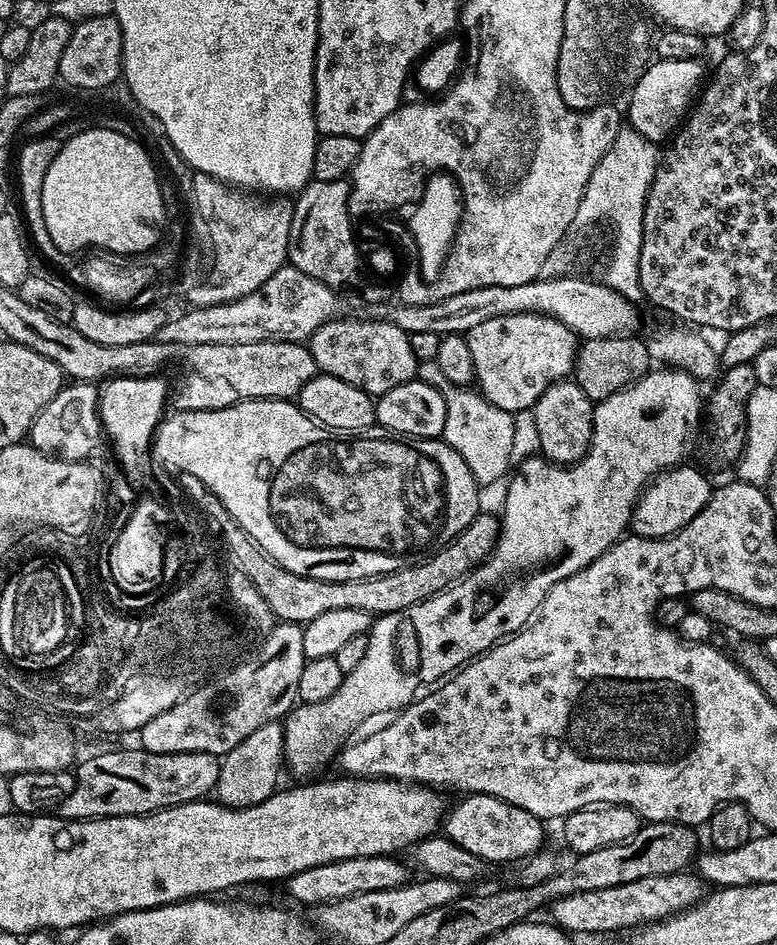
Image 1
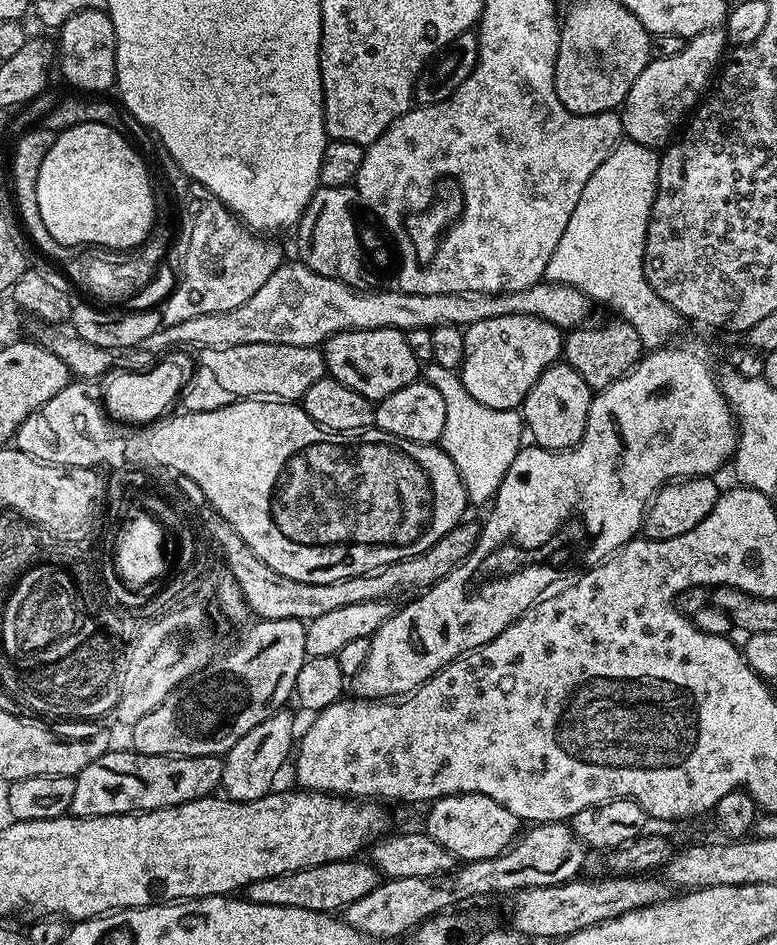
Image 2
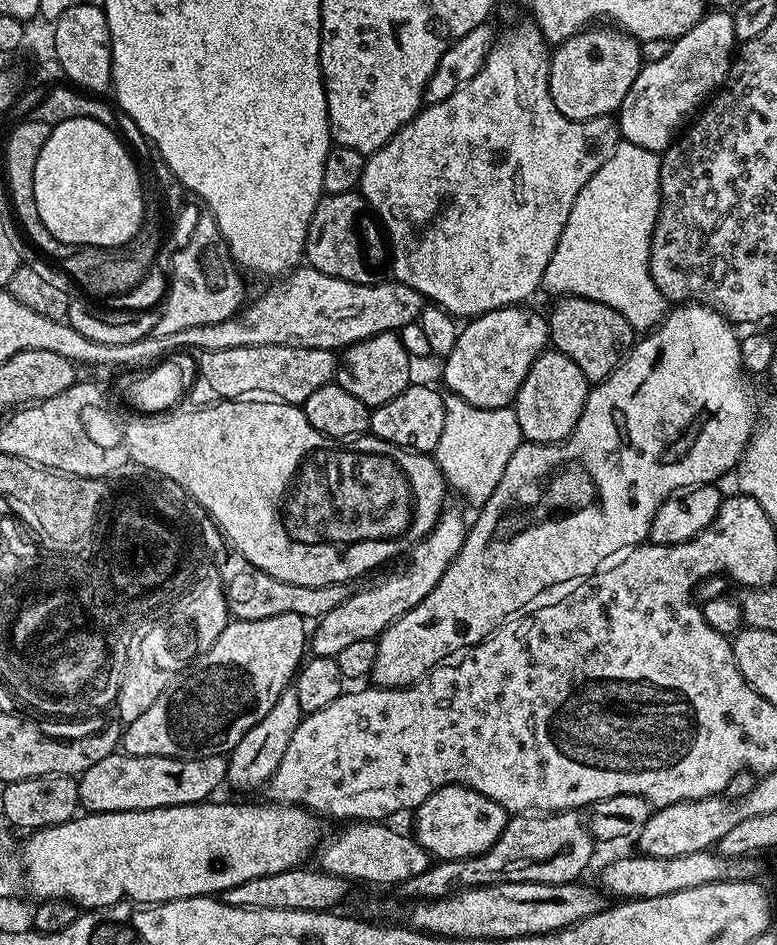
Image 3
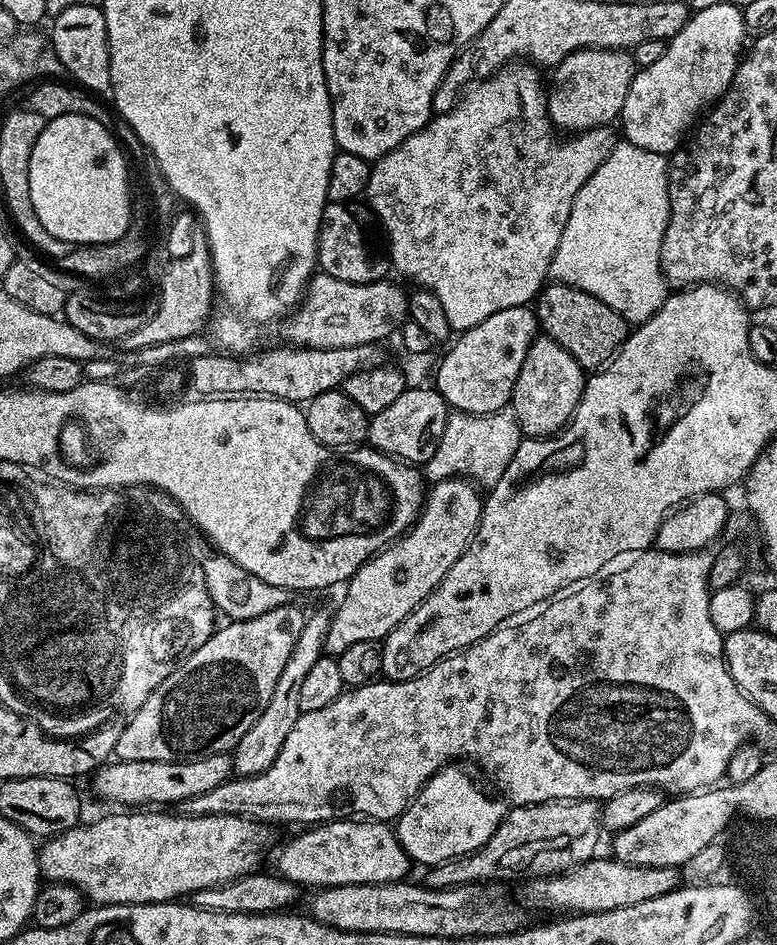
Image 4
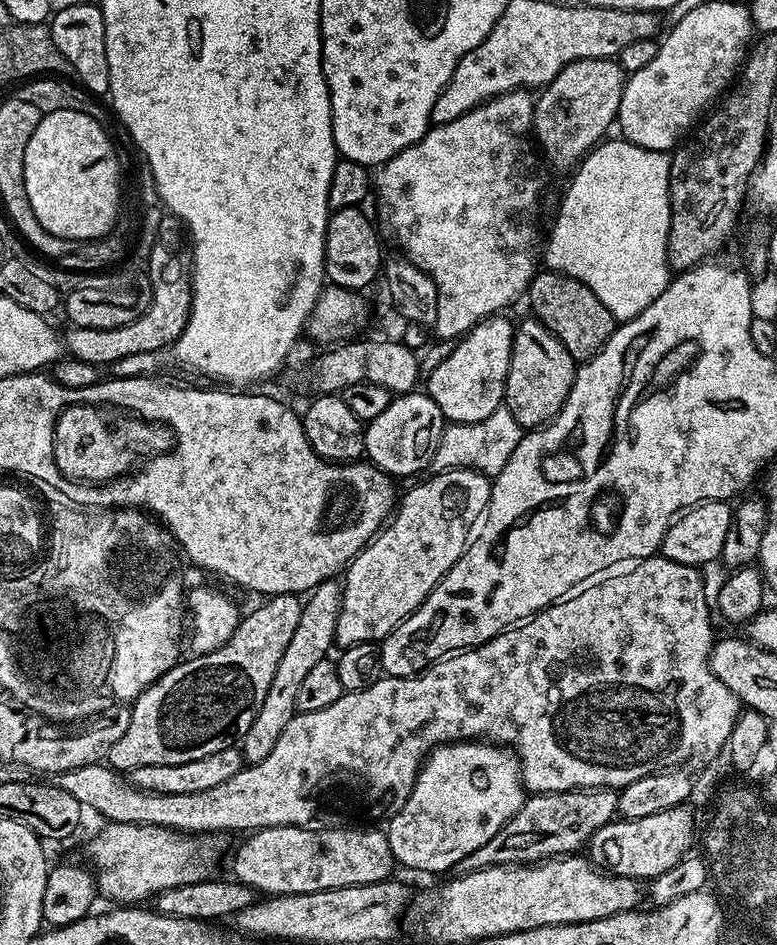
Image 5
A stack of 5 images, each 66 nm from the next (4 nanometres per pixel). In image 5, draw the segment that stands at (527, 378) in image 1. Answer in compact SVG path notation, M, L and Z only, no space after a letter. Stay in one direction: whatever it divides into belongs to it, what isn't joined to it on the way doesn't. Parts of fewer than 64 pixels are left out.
M497 314L475 324L455 341L454 352L439 362L433 372L427 373L426 391L434 402L438 402L438 410L442 410L445 421L454 424L482 422L482 418L490 418L494 410L502 407L516 337L513 321L506 317Z

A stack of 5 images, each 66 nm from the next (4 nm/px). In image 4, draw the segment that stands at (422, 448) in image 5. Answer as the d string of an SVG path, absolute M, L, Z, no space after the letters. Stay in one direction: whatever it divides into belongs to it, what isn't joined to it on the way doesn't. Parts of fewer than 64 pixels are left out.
M405 387L404 392L398 394L398 398L394 398L394 402L390 402L390 406L386 406L386 410L375 413L369 419L367 443L378 451L384 452L388 456L394 456L406 464L423 466L434 454L434 450L438 446L438 438L442 438L442 430L446 426L449 411L448 403L444 401L442 394L436 391L435 387Z

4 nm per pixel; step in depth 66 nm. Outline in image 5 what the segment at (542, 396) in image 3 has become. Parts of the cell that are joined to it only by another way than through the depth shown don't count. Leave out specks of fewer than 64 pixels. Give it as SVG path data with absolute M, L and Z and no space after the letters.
M527 319L515 325L516 337L506 378L503 407L514 414L521 429L535 430L554 419L562 410L572 389L578 364L551 329L540 320Z

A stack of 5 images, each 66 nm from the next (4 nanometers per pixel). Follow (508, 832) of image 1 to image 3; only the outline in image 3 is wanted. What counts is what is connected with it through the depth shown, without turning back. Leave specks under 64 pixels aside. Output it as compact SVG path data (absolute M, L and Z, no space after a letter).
M447 784L442 790L430 794L426 802L422 802L420 807L415 809L416 829L414 835L416 841L427 850L429 857L441 860L457 860L458 858L470 858L482 854L502 834L502 830L507 826L510 819L509 813L504 811L503 806L486 798L480 792L475 792L473 788L466 788L463 784Z

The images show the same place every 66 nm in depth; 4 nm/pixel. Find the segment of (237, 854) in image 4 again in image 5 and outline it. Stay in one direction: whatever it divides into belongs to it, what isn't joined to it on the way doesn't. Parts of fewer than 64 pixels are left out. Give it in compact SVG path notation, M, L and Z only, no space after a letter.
M108 822L103 826L88 844L87 863L96 877L97 893L116 906L136 906L151 901L162 890L209 879L220 860L219 839L212 834L185 834L141 824Z

